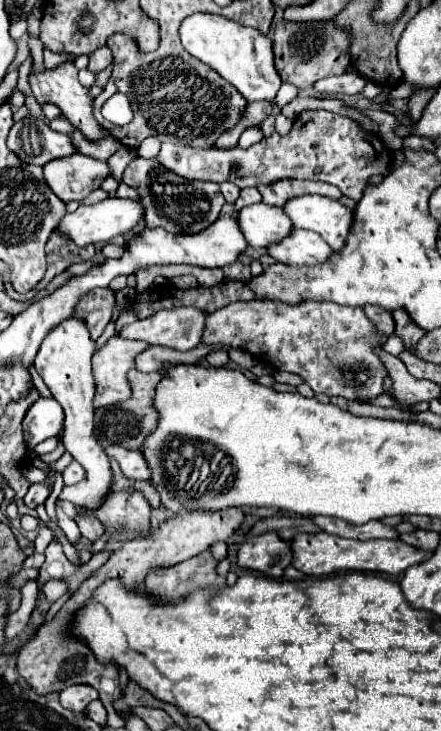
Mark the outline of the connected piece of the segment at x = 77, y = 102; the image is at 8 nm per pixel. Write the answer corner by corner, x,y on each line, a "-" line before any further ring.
60,63
56,67
42,67
40,71
30,71
28,81
36,101
58,105
58,109
74,123
76,129
82,131
86,139
98,141
104,137
104,133
100,133
100,125
92,117
92,97
88,95
88,89
78,83
78,69
74,67
74,63

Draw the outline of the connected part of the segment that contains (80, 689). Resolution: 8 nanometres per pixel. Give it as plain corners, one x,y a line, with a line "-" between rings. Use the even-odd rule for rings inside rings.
72,685
72,689
64,689
64,693
60,693
60,703
70,711
84,711
94,699
98,699
98,693
90,685

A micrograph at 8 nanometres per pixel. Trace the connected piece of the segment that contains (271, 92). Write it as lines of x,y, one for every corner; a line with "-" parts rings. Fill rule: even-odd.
194,13
180,23
180,41
192,57
216,69
226,81
232,81
248,101
272,101
280,89
282,81
274,69
272,39
252,27
244,27
214,13

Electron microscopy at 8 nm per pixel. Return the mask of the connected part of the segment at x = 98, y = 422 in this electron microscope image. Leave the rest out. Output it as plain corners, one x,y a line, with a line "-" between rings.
136,369
128,371
128,383
132,387
132,397
128,401
100,407
94,411
94,437
102,447
108,445
124,445
126,449
140,449
144,437
156,427
156,411
152,407
152,393
156,383
160,381
160,373
140,373

